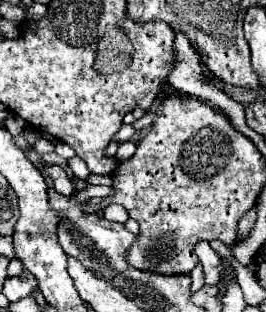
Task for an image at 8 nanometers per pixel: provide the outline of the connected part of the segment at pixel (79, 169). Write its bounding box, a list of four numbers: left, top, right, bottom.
[68,156,90,178]

